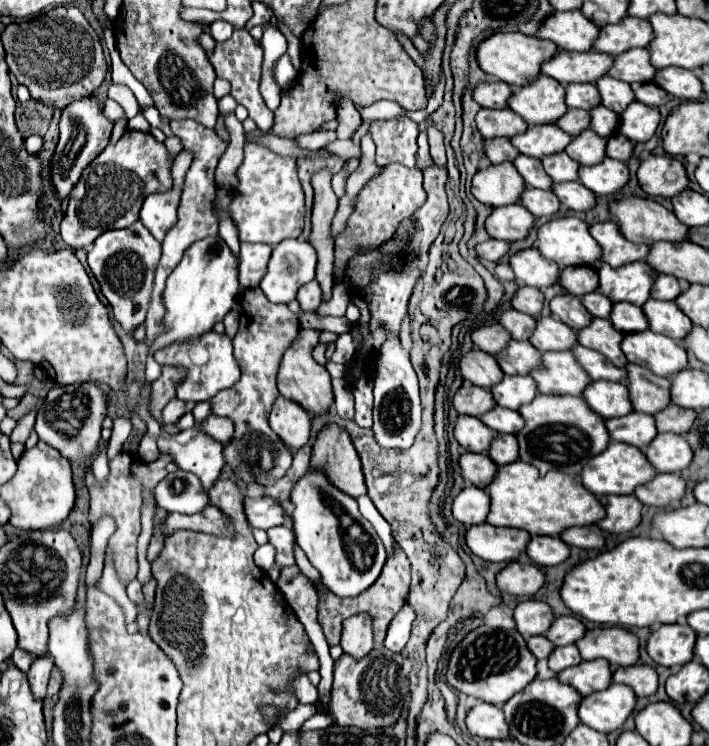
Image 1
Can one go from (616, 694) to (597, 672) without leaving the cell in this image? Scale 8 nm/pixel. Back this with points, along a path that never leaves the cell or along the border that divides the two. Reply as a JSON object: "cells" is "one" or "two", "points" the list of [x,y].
{"cells":"two","points":[[583,697],[589,696],[594,692],[607,690],[610,687],[610,684],[613,683]]}

